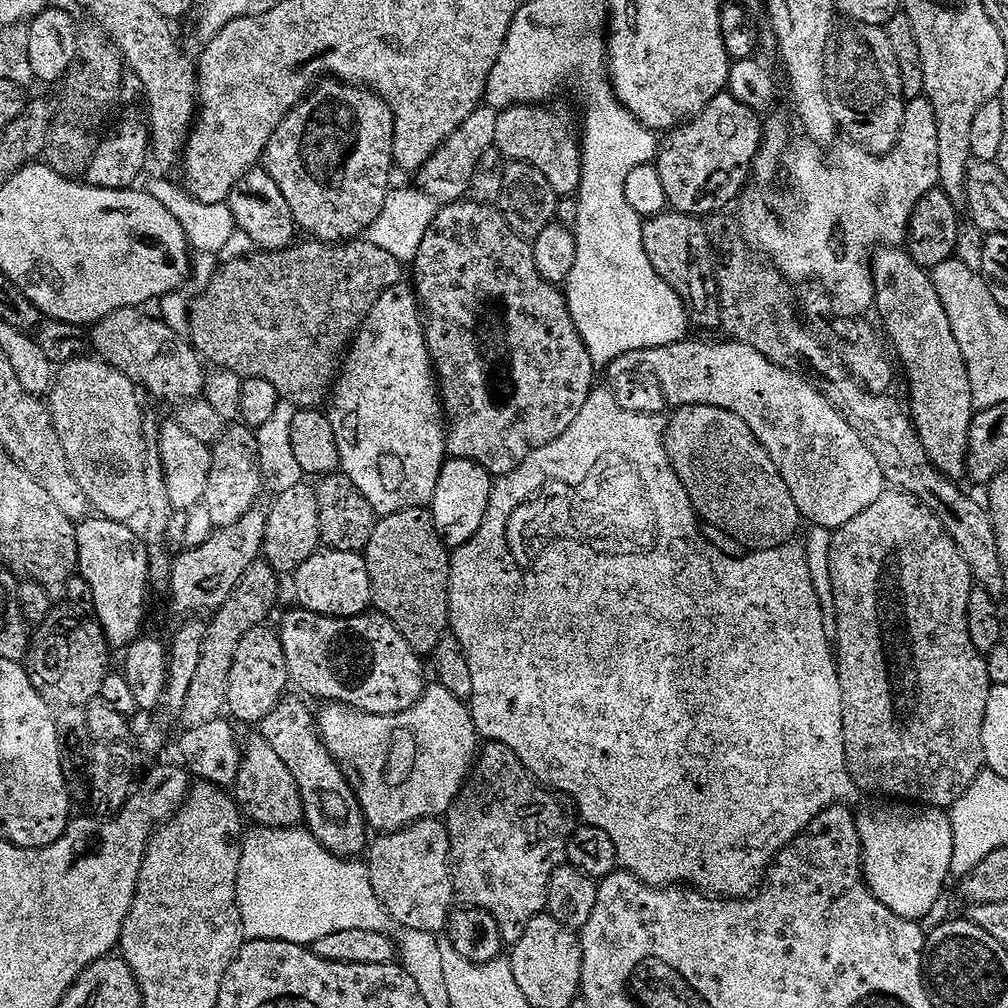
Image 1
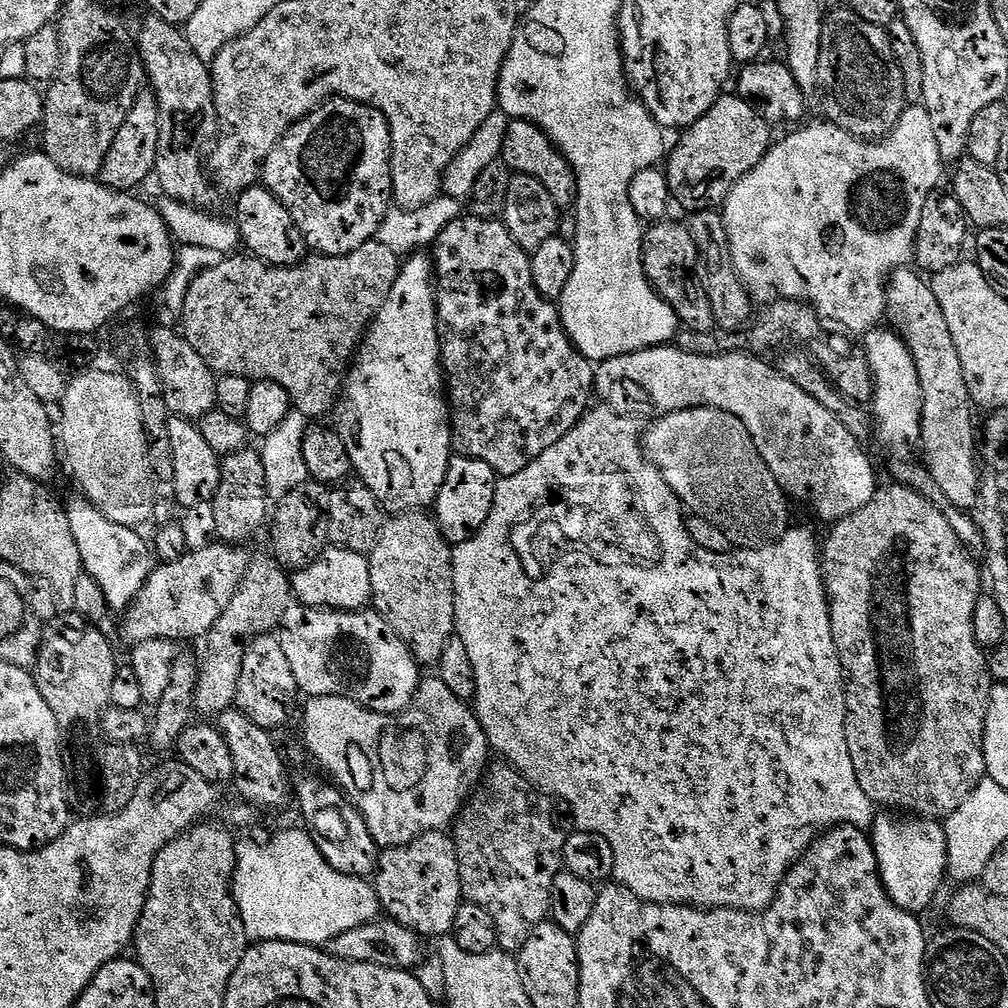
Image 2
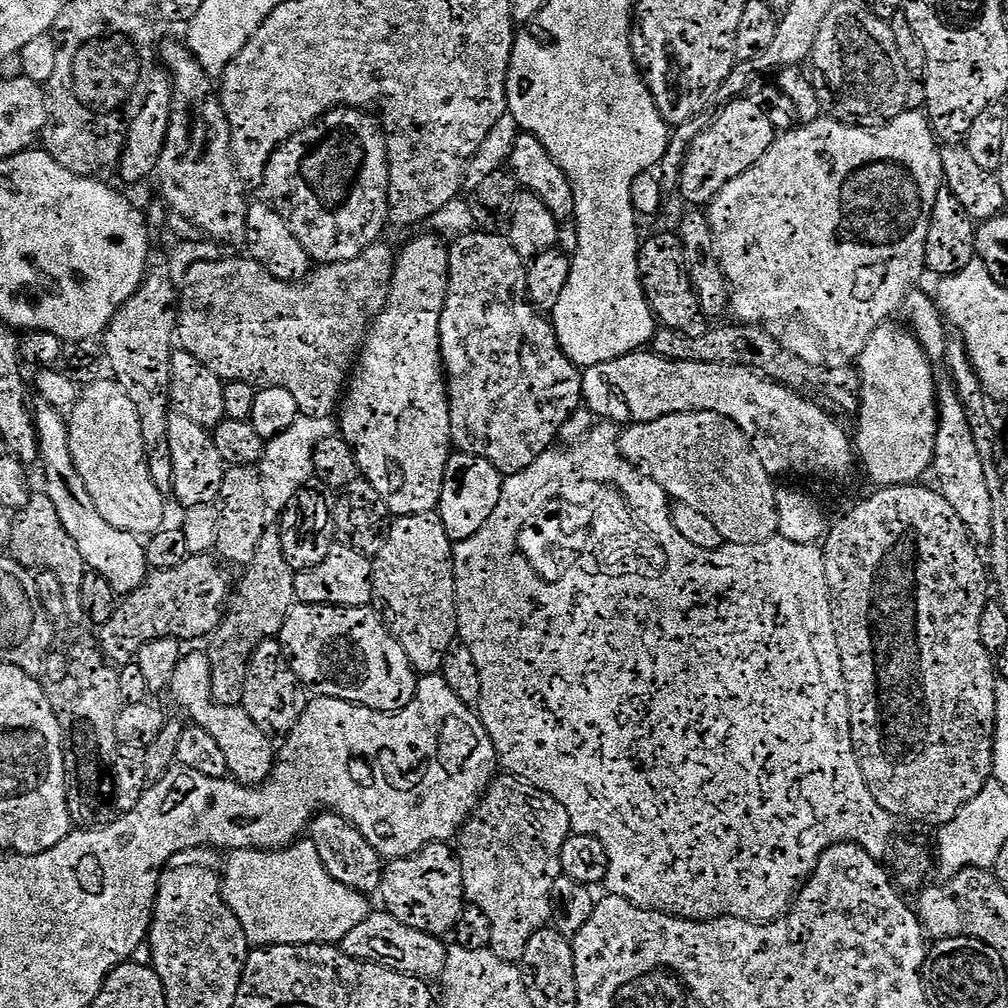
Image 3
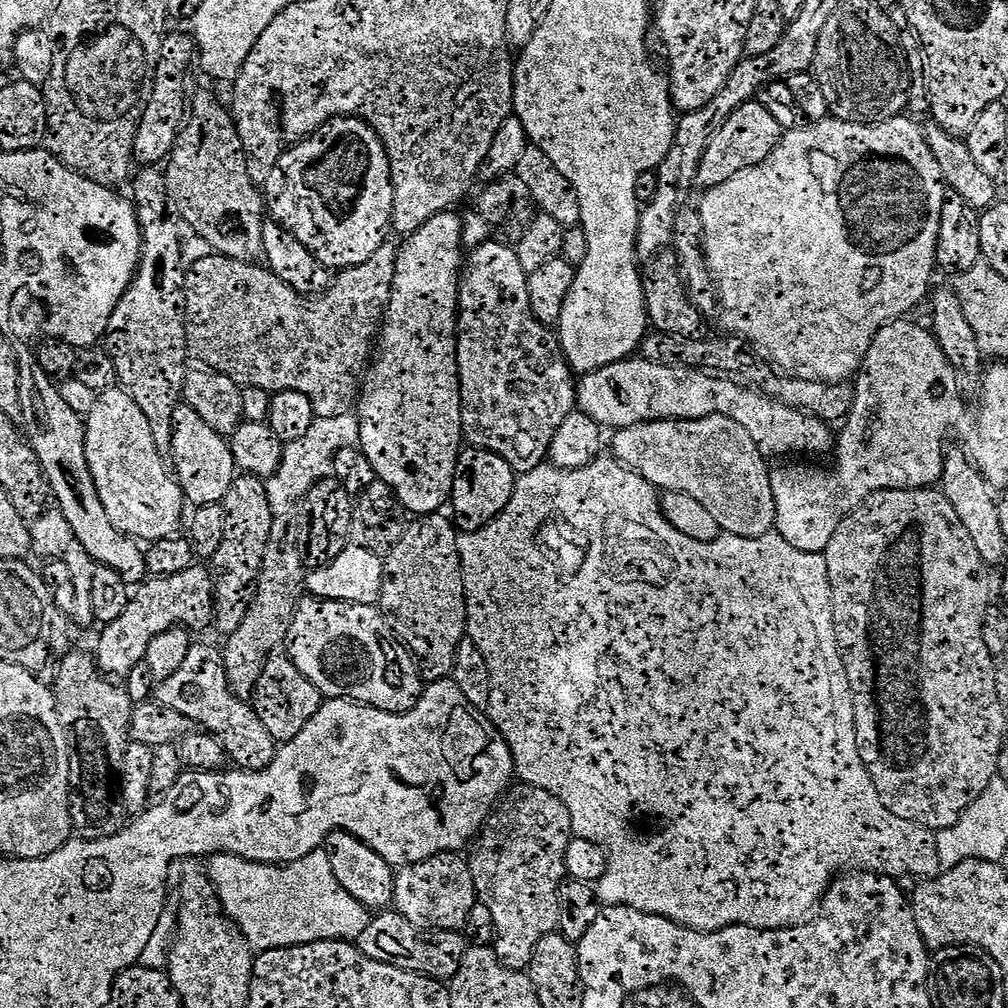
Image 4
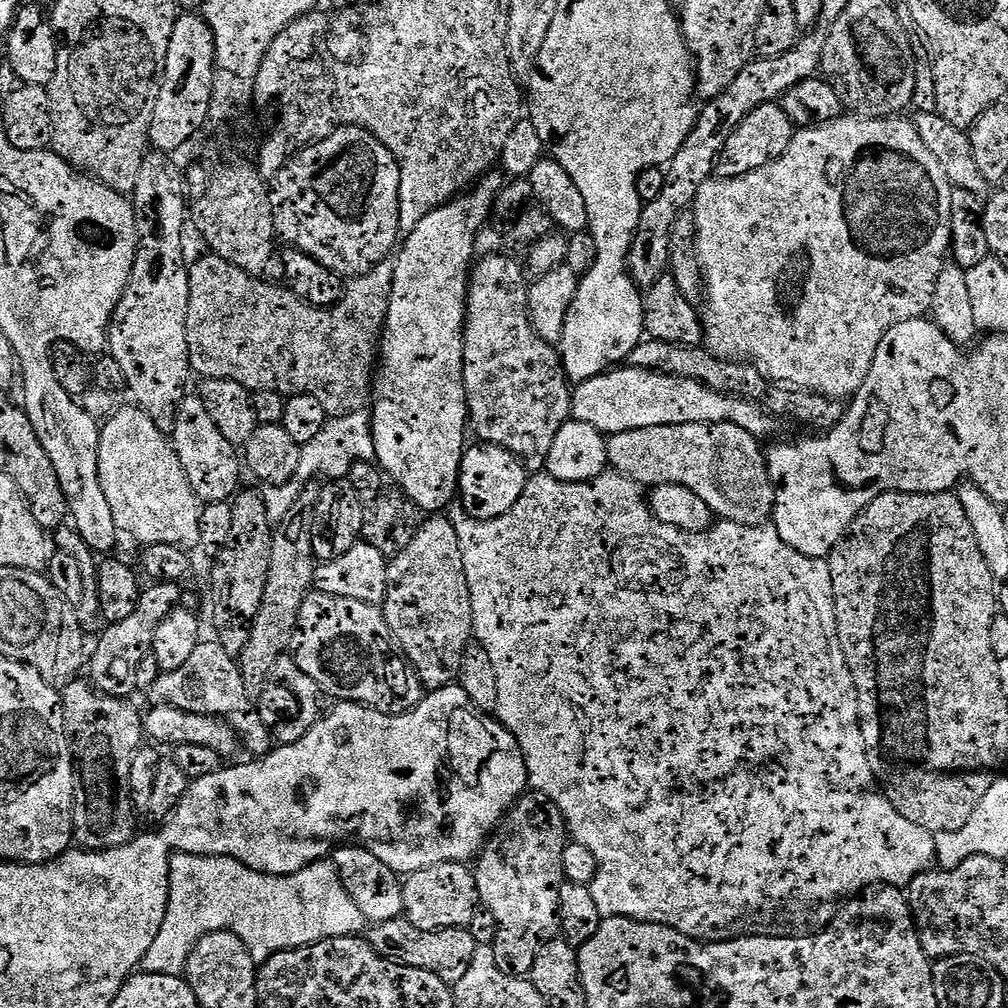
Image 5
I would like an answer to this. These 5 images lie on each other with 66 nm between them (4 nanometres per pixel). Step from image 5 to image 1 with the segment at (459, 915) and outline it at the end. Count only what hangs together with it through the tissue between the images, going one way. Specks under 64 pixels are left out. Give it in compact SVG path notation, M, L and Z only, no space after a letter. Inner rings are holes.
M436 818L421 820L418 824L409 824L399 832L389 832L376 839L371 841L370 847L367 849L366 867L374 886L374 894L380 900L381 909L387 915L389 912L401 924L399 926L401 929L422 930L433 934L443 933L450 909L453 907L453 905L451 906L452 900L454 901L454 889L450 879L450 849L447 827Z

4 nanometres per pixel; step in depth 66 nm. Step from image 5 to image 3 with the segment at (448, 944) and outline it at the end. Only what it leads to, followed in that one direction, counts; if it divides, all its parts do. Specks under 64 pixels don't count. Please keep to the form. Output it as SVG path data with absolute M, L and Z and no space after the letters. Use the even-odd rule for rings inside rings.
M386 910L379 911L369 911L365 920L358 922L358 926L340 940L340 951L355 960L386 966L407 976L419 976L429 982L439 981L446 970L449 945L443 944L445 941L439 936L414 930L412 926L406 926L406 922L398 922L398 918Z

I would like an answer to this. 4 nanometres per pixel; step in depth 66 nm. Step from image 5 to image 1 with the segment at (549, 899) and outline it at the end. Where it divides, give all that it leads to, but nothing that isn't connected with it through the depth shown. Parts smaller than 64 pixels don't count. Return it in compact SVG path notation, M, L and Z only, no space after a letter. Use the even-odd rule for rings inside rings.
M488 742L479 749L460 795L446 813L450 868L454 873L451 882L455 895L459 899L461 896L467 907L489 912L499 922L505 941L519 940L524 925L545 911L548 880L555 868L561 867L566 843L564 808L555 798L547 787L529 776L510 749Z

